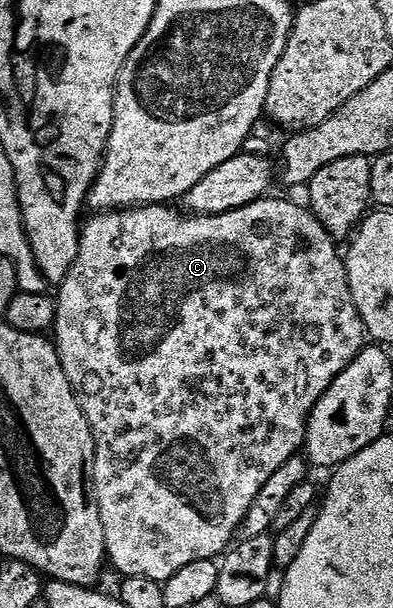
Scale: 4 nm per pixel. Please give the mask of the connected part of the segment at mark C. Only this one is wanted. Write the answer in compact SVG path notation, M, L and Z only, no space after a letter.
M275 197L259 198L253 204L245 204L245 208L237 208L233 212L225 212L224 214L188 213L187 218L182 218L174 210L176 207L171 204L137 206L126 210L108 210L96 213L91 216L95 218L89 219L90 217L88 217L82 223L77 260L73 264L73 268L69 268L65 280L58 283L59 294L57 293L55 304L57 316L53 327L53 341L55 349L59 351L61 364L65 368L65 376L70 380L71 387L78 394L79 402L83 405L83 411L89 420L91 430L95 433L93 501L99 506L101 524L105 528L107 562L110 565L115 565L116 572L123 578L145 576L149 580L165 583L173 576L173 572L185 568L185 564L193 564L197 560L218 559L236 541L239 525L242 524L249 512L249 504L253 504L253 500L257 500L257 492L261 492L261 488L265 488L269 476L273 476L273 472L277 472L277 468L281 468L281 464L285 464L285 460L296 457L304 449L307 440L307 418L310 416L312 408L317 404L317 400L321 400L321 396L329 388L329 384L333 384L333 380L337 380L337 376L347 367L347 364L363 351L365 345L363 321L357 312L357 304L351 295L344 255L341 250L335 247L338 246L336 239L332 238L331 233L315 219L315 215L306 205L298 206L295 202L286 202L283 198Z

